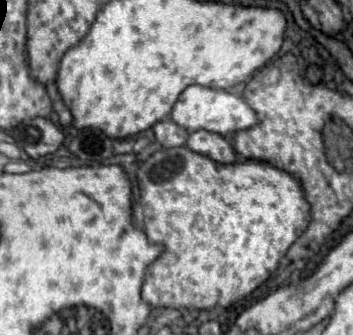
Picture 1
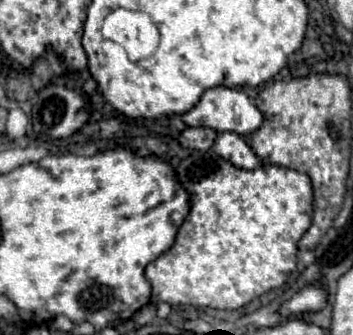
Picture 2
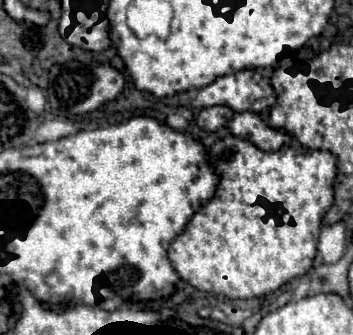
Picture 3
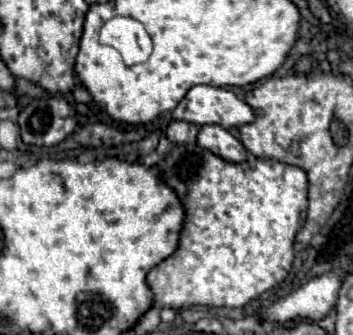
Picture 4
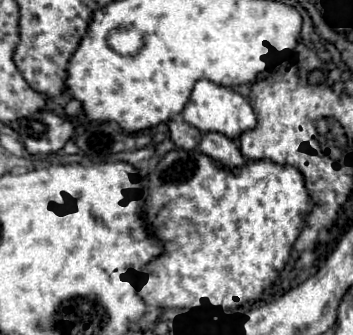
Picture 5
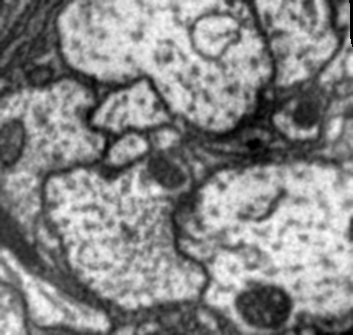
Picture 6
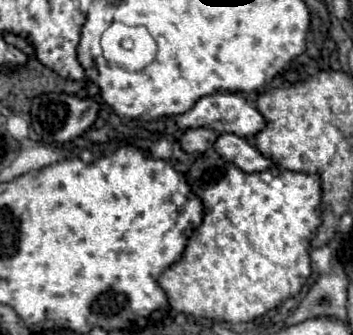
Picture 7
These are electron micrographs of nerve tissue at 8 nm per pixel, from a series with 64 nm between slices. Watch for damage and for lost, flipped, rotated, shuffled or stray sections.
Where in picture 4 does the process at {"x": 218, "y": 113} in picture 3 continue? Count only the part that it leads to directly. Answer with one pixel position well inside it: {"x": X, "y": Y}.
{"x": 178, "y": 132}

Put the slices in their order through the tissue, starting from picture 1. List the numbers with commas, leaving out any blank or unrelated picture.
1, 5, 6, 4, 2, 7, 3

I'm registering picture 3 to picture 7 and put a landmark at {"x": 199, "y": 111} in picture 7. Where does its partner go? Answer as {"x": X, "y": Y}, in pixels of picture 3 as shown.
{"x": 214, "y": 90}

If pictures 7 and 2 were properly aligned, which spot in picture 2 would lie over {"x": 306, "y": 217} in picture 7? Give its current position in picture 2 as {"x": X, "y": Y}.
{"x": 299, "y": 217}

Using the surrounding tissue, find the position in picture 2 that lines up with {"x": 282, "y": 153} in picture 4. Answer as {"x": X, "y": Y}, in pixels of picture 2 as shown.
{"x": 284, "y": 158}

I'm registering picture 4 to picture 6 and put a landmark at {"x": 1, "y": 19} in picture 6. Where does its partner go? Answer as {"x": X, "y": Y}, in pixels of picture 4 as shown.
{"x": 351, "y": 6}

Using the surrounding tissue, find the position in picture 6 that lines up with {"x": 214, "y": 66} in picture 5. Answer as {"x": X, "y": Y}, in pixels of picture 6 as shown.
{"x": 134, "y": 66}

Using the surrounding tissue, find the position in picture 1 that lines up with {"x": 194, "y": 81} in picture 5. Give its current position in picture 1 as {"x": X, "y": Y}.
{"x": 188, "y": 84}

